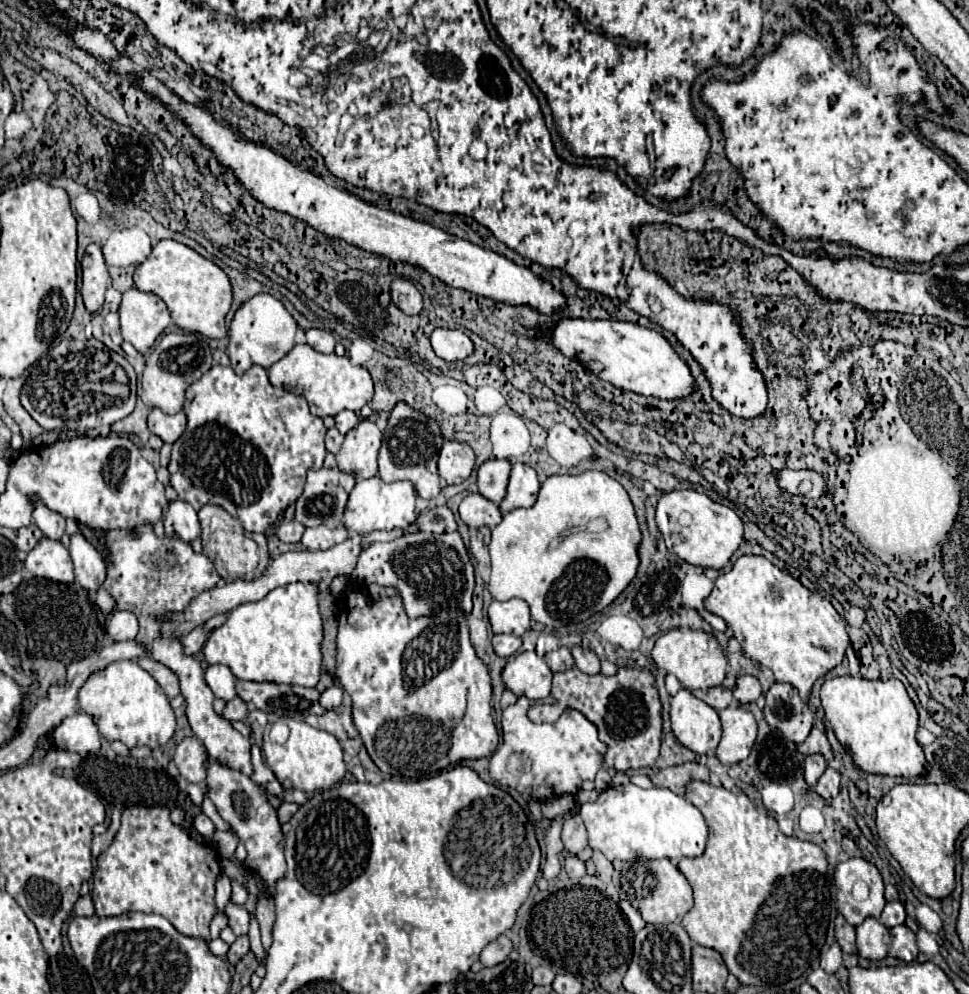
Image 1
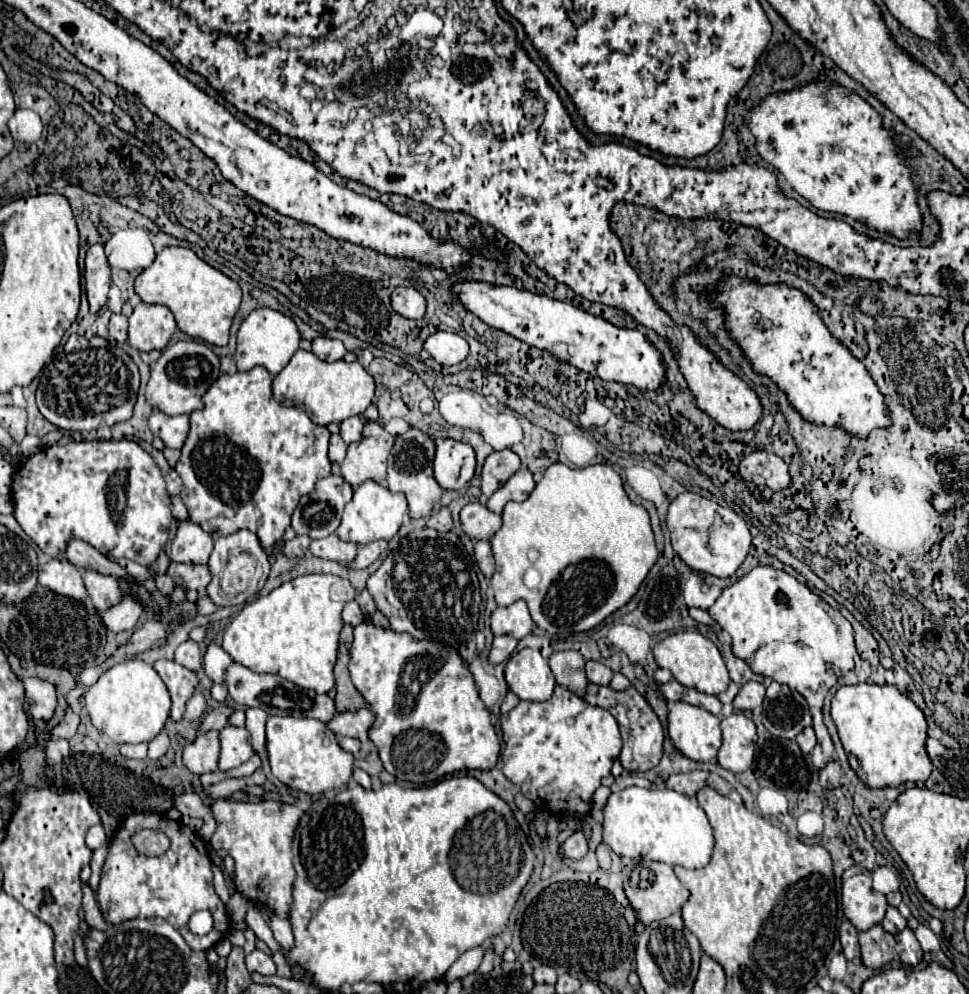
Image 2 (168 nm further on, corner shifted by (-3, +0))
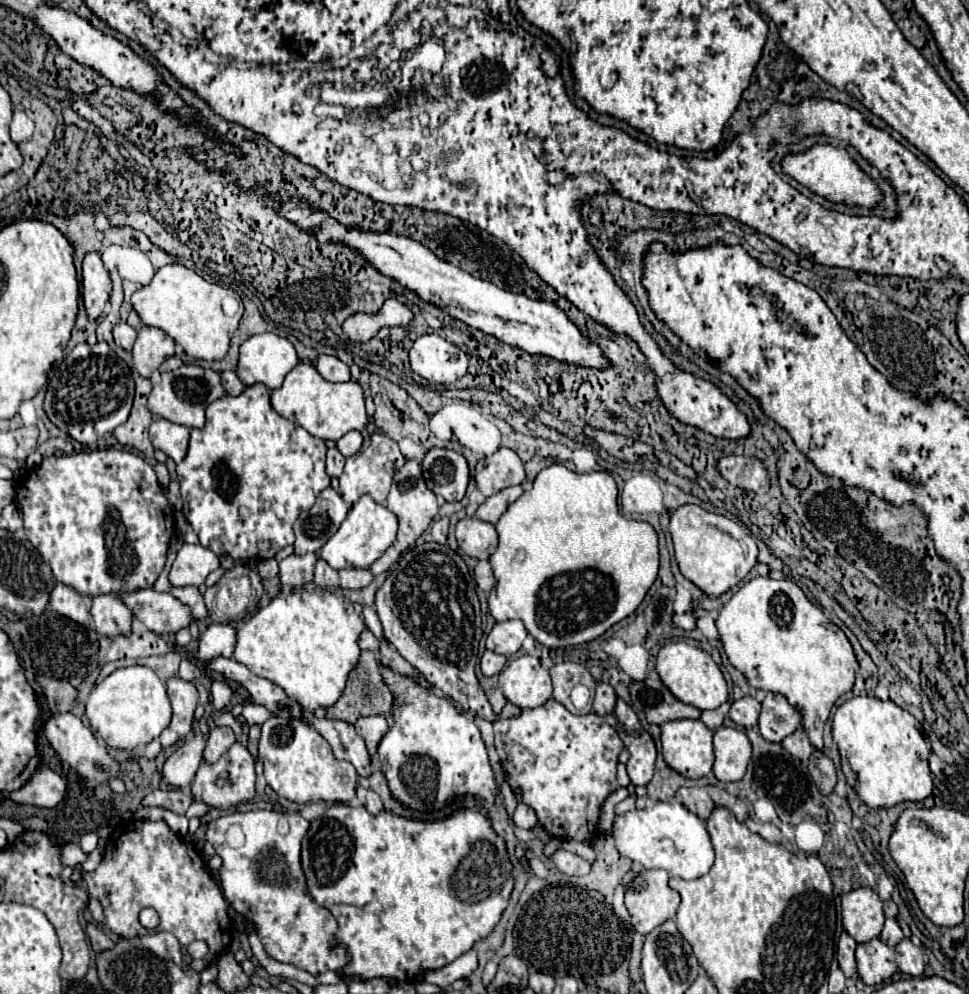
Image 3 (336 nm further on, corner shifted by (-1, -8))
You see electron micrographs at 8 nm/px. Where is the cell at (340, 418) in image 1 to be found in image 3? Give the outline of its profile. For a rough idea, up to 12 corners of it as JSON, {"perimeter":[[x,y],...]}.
{"perimeter":[[358,430],[344,434],[336,444],[344,456],[352,456],[362,446]]}

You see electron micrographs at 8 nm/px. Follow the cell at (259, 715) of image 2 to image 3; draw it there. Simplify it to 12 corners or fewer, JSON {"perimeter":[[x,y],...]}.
{"perimeter":[[244,704],[242,716],[248,726],[262,726],[270,718],[266,708]]}

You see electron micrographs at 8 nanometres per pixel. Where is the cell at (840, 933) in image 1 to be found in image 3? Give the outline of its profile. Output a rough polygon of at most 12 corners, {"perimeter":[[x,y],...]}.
{"perimeter":[[842,932],[838,964],[844,976],[856,970],[856,940]]}

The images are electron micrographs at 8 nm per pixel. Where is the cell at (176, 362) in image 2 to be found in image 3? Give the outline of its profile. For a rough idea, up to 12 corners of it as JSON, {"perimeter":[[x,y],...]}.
{"perimeter":[[198,364],[162,372],[148,408],[202,428],[204,410],[226,392],[220,374]]}

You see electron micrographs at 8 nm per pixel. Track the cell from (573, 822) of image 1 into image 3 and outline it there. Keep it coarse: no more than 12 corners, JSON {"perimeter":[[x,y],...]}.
{"perimeter":[[558,848],[554,866],[568,876],[584,876],[590,862]]}

